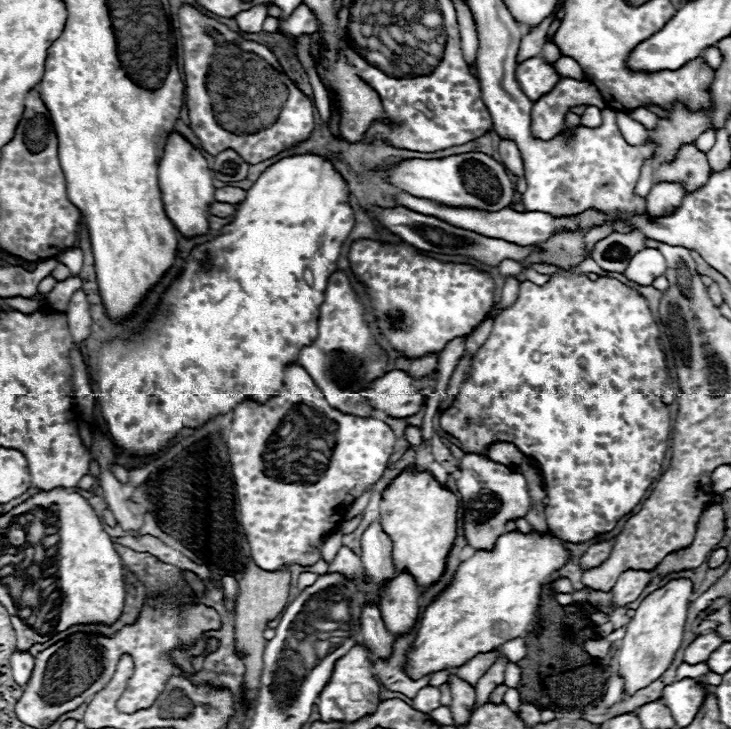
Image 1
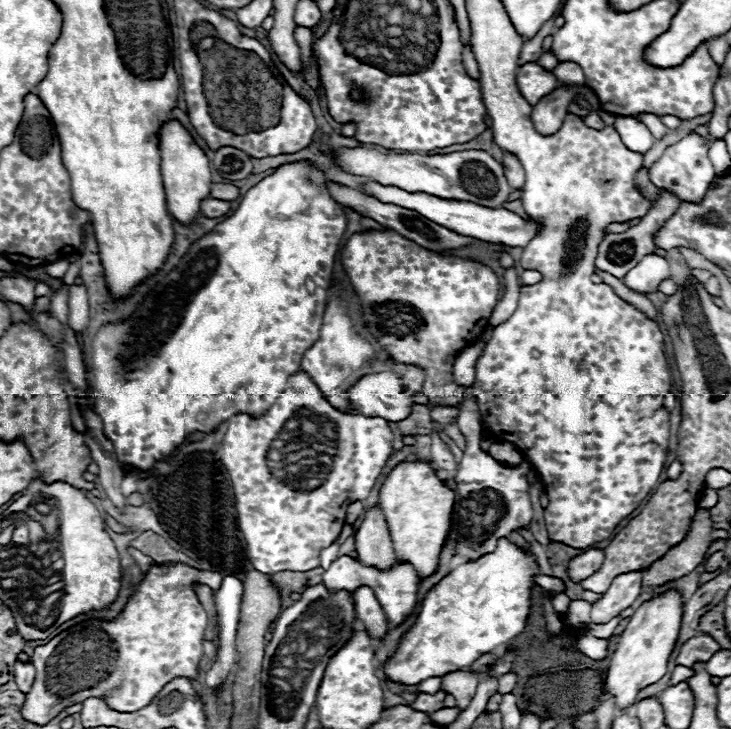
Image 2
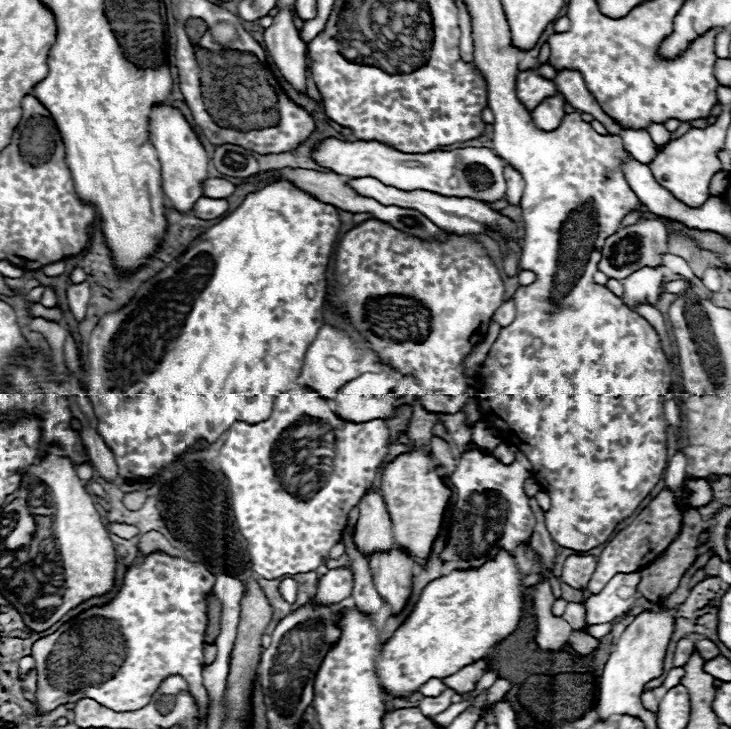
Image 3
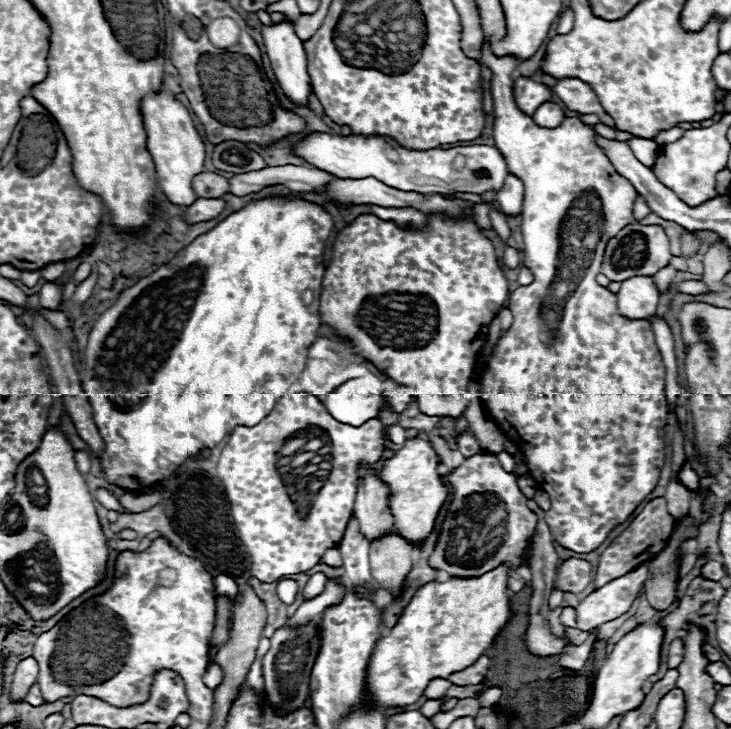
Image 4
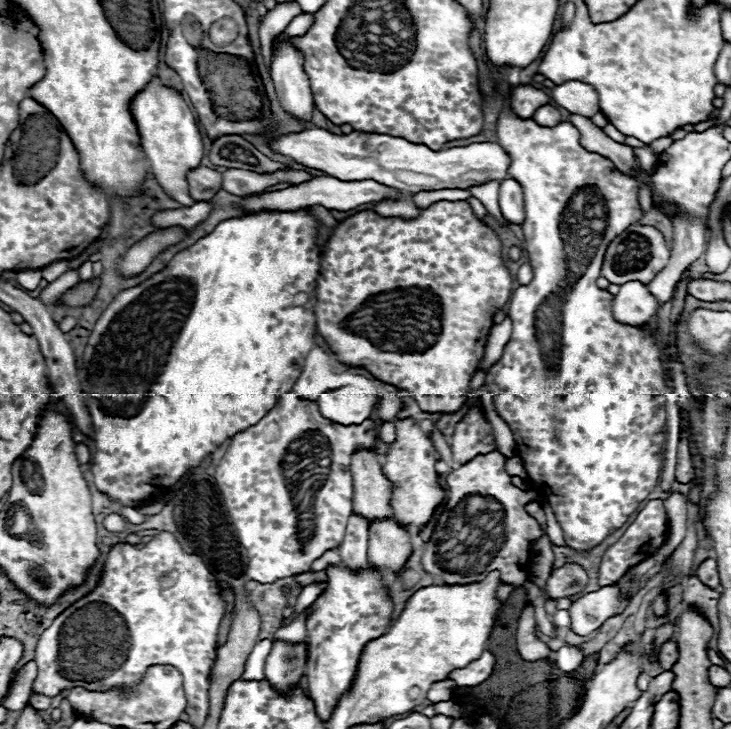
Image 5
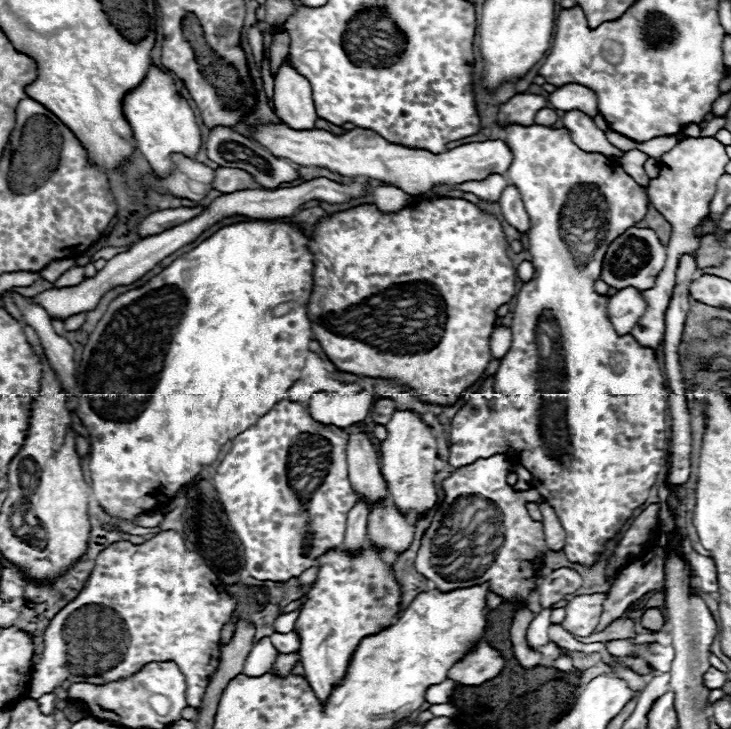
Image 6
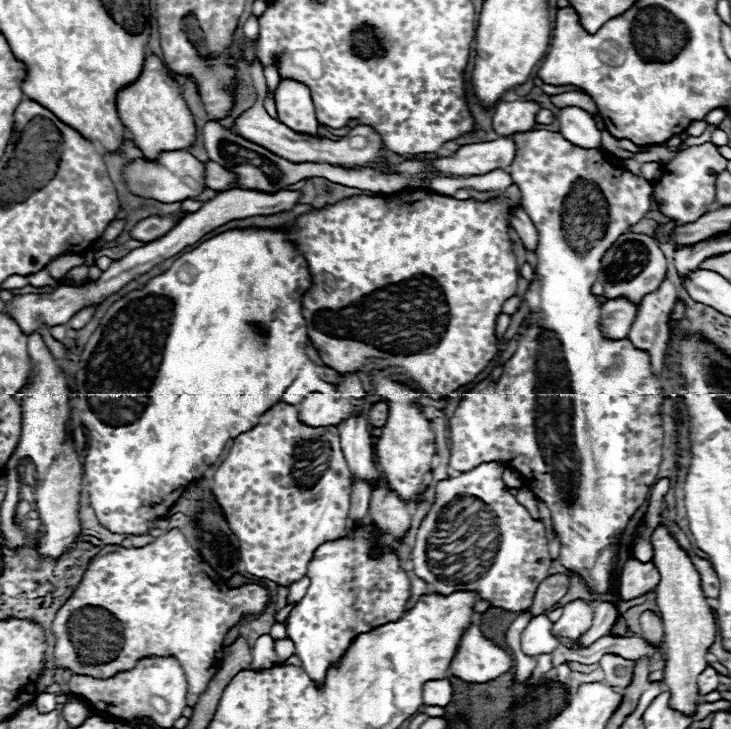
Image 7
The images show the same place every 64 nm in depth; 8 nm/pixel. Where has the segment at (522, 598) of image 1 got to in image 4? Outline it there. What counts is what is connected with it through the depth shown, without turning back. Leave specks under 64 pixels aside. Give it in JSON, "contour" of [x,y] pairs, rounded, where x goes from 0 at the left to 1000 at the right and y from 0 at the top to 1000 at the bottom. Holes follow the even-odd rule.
{"contour":[[[684,774],[662,790],[616,790],[610,798],[577,804],[544,856],[514,881],[503,911],[503,947],[512,963],[523,971],[566,966],[588,933],[613,930],[648,911],[700,848],[695,793],[695,774]]]}

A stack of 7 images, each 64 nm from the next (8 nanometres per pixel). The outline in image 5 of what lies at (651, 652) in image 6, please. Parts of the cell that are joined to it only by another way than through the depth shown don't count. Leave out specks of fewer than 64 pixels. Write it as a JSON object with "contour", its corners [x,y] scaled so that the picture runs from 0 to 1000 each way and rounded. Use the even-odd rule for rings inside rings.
{"contour":[[[911,881],[911,883],[900,892],[897,903],[900,903],[900,908],[908,914],[908,919],[917,919],[917,916],[925,911],[925,905],[927,905],[927,886],[925,886],[925,881]]]}

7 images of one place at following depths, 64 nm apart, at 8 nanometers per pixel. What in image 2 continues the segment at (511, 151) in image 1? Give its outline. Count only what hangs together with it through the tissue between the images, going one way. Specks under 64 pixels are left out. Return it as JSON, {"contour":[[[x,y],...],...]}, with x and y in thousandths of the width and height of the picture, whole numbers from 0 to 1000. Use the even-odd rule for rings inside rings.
{"contour":[[[689,209],[687,228],[689,228],[689,239],[695,244],[695,252],[700,258],[714,258],[714,252],[717,252],[717,230],[709,222],[709,217],[703,211],[698,211],[698,209]]]}

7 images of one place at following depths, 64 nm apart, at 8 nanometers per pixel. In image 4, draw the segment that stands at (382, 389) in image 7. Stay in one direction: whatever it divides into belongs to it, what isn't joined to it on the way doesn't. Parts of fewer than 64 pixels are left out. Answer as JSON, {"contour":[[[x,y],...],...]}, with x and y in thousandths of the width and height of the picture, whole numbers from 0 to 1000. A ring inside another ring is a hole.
{"contour":[[[566,601],[553,606],[553,612],[534,631],[525,631],[520,647],[520,656],[534,669],[531,694],[536,697],[539,727],[547,735],[553,735],[553,741],[569,749],[575,749],[588,735],[594,713],[616,678],[616,672],[605,664],[605,656],[596,650],[596,639],[599,639],[599,626],[588,612],[588,606]]]}

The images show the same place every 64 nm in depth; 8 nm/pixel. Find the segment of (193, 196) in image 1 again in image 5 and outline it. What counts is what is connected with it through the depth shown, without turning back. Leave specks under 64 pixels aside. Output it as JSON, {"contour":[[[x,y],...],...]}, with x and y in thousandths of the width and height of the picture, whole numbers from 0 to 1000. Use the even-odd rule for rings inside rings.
{"contour":[[[208,112],[200,123],[183,132],[181,137],[181,159],[189,170],[189,181],[194,189],[194,206],[205,222],[208,239],[213,250],[222,255],[222,261],[238,272],[241,277],[252,280],[265,280],[260,263],[257,263],[257,250],[254,239],[260,230],[271,230],[276,211],[279,211],[279,198],[274,178],[268,173],[268,165],[257,148],[257,143],[249,137],[249,132],[227,118],[219,118]]]}

